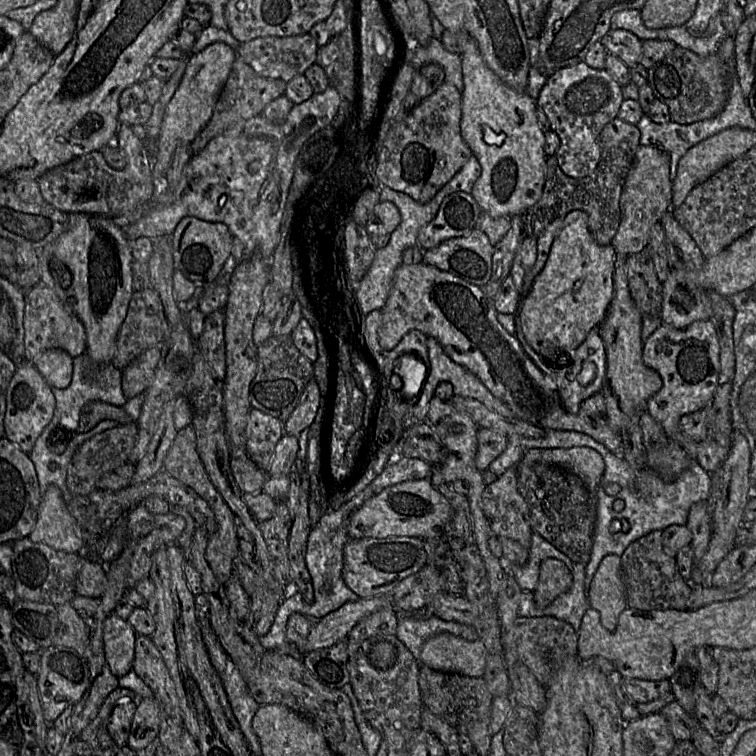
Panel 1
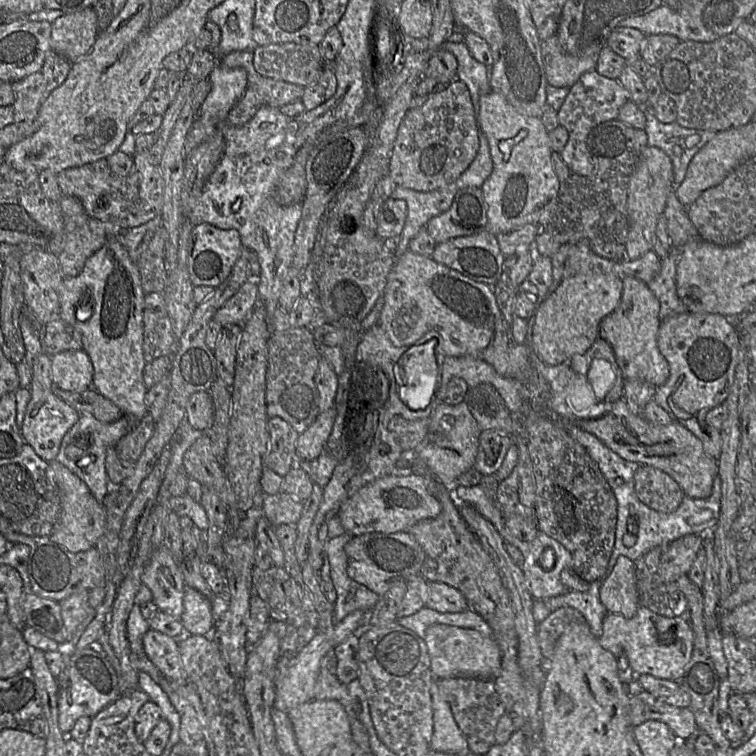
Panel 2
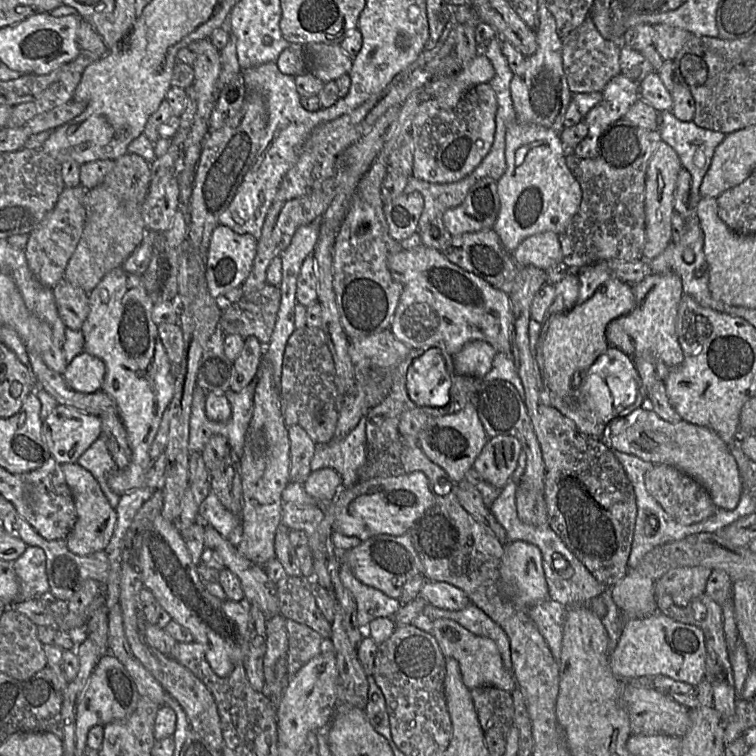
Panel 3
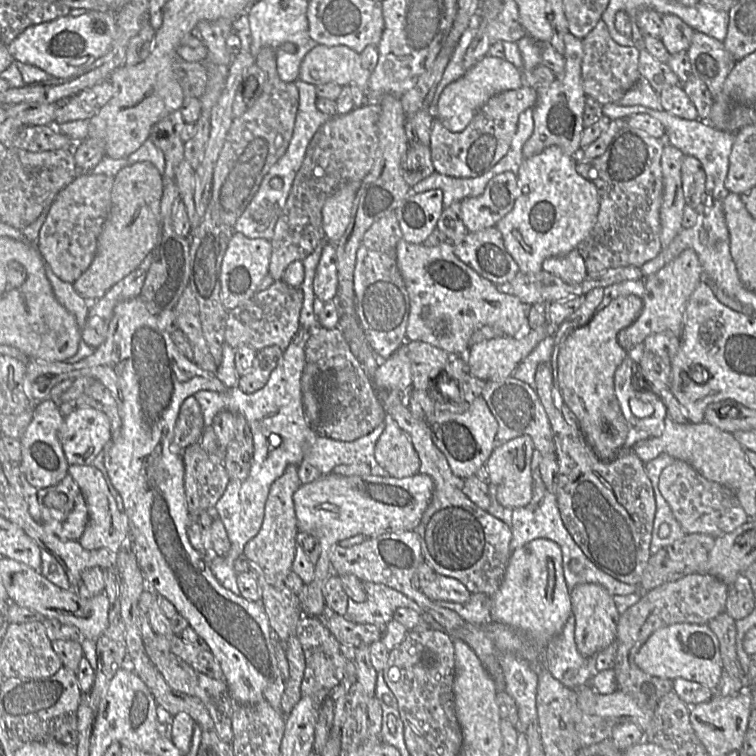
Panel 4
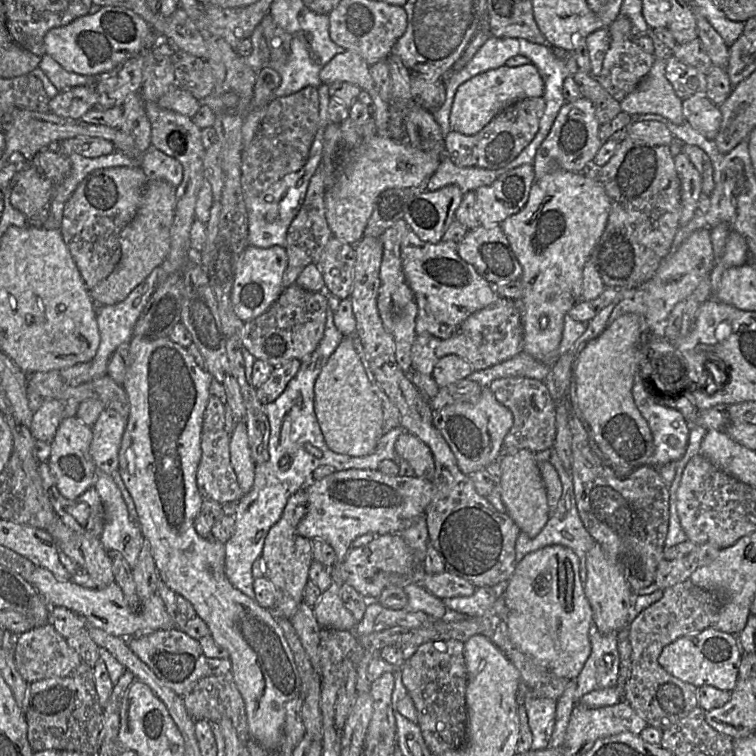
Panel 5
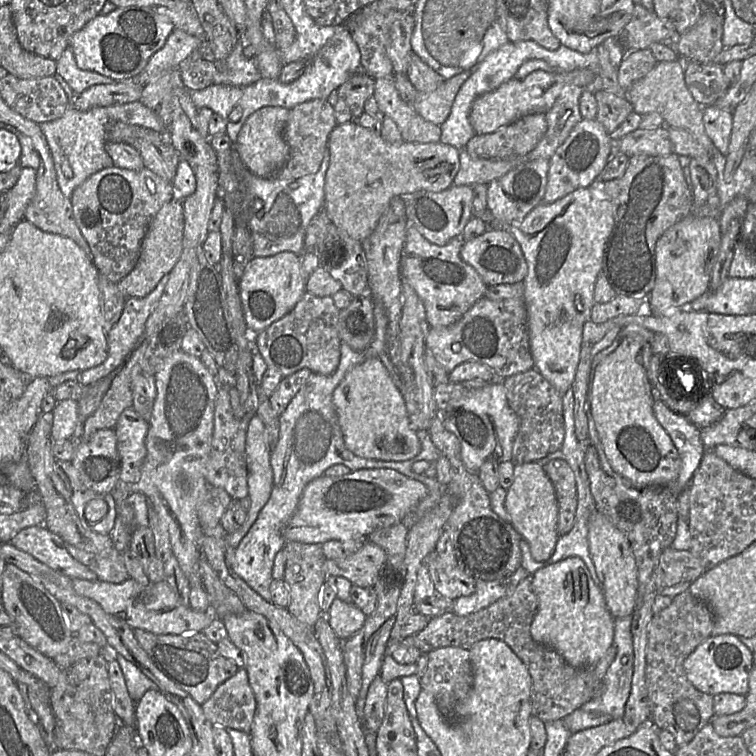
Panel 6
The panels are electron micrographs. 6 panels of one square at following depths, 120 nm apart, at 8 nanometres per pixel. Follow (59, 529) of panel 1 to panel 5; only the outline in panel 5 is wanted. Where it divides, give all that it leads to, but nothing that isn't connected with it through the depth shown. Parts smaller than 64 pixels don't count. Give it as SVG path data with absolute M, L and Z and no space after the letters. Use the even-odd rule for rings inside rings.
M99 472L93 487L99 494L105 511L105 523L99 539L107 550L117 550L133 567L145 541L141 529L129 512L114 479Z

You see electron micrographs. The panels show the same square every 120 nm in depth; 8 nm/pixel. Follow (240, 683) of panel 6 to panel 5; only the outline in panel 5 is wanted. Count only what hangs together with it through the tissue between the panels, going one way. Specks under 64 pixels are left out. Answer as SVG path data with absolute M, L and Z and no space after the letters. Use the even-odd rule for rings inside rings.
M230 672L202 678L189 694L182 697L187 712L194 720L218 723L227 718L240 743L250 739L245 703Z

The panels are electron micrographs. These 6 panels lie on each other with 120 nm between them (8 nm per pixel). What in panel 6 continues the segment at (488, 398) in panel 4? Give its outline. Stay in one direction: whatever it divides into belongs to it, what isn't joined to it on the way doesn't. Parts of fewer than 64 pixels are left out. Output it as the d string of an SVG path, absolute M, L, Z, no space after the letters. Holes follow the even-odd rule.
M536 368L501 380L508 403L519 418L519 429L513 442L510 461L515 465L538 462L560 450L565 437L562 395Z

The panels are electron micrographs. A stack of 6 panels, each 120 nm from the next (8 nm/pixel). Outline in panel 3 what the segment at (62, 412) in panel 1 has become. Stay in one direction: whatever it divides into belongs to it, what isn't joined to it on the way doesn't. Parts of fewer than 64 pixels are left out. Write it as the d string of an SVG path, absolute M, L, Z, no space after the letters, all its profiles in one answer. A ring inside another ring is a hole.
M103 436L98 438L79 458L78 463L87 469L98 481L102 491L112 507L119 503L119 496L113 492L108 483L108 475L116 469L116 465L109 452Z

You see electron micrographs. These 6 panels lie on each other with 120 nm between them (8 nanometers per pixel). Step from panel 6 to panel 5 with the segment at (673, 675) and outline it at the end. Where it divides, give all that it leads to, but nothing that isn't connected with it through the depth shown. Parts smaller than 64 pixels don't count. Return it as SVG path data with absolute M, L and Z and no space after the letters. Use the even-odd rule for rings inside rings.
M690 579L663 590L662 598L639 612L629 624L629 642L631 645L631 670L626 681L622 697L641 716L648 726L662 731L677 724L693 709L698 707L698 687L684 682L668 673L658 662L662 650L677 639L698 633L711 627L720 613L721 603L710 591L692 584Z

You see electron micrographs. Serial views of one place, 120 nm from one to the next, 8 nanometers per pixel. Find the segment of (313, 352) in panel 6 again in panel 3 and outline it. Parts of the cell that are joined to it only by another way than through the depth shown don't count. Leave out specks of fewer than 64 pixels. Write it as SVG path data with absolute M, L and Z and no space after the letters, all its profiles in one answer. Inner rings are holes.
M267 283L222 309L219 328L225 335L256 337L267 344L275 327L280 301L279 287Z

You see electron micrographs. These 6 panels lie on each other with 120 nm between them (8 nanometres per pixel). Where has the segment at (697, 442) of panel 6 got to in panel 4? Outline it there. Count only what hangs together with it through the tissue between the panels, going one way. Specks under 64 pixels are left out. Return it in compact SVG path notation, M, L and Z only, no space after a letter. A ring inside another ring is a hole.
M630 355L623 360L614 375L614 390L621 411L634 436L634 443L662 435L667 418L666 406L650 389L643 387L644 381L639 374L637 356Z

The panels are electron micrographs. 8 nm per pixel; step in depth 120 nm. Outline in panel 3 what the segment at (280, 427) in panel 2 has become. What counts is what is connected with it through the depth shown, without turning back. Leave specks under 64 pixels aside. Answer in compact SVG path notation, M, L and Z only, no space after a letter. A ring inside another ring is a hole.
M298 425L287 426L290 443L289 481L302 484L311 473L310 462L316 443Z

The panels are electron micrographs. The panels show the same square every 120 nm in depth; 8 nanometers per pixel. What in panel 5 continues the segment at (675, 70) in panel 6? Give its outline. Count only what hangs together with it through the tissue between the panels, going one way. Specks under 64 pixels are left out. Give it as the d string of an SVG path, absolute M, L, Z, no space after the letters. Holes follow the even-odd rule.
M655 58L648 74L620 101L621 111L630 115L657 114L674 124L685 122L682 101L665 76L666 60Z

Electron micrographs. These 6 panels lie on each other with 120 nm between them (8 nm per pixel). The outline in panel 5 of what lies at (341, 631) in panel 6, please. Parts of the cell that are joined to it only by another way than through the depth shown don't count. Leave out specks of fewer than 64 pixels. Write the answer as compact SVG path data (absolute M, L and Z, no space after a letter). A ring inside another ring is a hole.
M335 580L322 592L312 609L323 628L354 631L357 626L358 620L344 606L340 597L339 583Z

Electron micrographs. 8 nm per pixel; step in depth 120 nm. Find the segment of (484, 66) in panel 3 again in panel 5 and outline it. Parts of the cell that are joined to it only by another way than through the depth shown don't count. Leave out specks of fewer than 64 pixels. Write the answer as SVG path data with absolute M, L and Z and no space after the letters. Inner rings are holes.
M533 64L517 67L505 65L480 73L460 85L456 91L450 114L452 130L465 135L476 134L508 105L529 97L542 97L543 94L544 81Z

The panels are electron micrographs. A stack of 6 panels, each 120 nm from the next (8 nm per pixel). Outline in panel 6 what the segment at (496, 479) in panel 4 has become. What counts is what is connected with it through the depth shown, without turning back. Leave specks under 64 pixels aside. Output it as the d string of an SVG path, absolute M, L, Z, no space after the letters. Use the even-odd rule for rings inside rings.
M538 462L515 465L514 481L507 489L505 508L512 526L528 542L533 558L547 562L560 536L557 531L558 504L554 486Z

